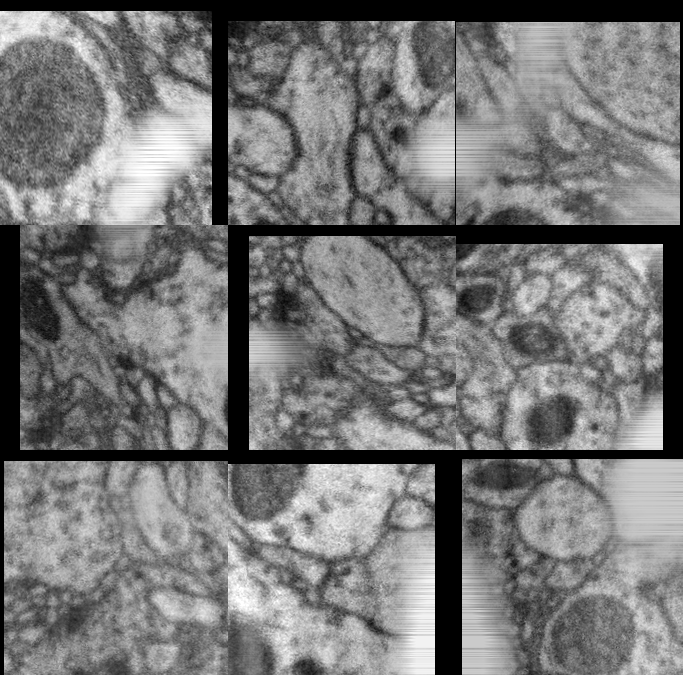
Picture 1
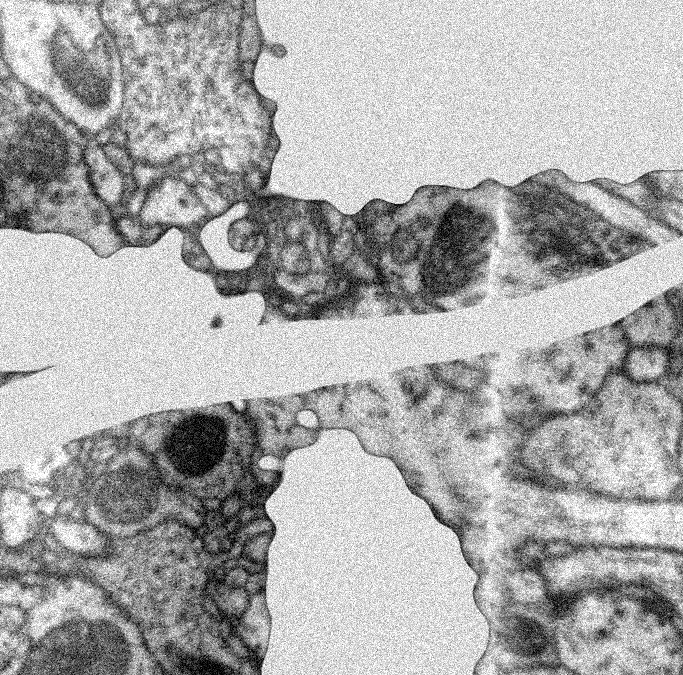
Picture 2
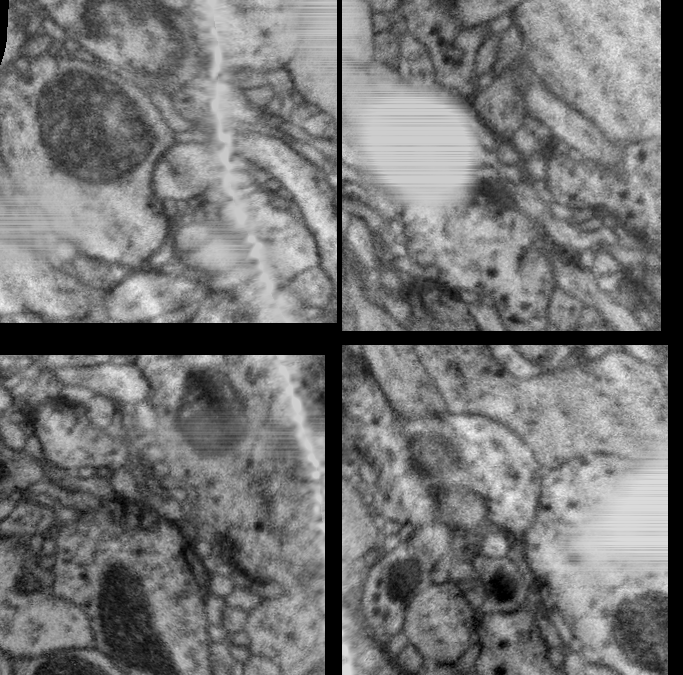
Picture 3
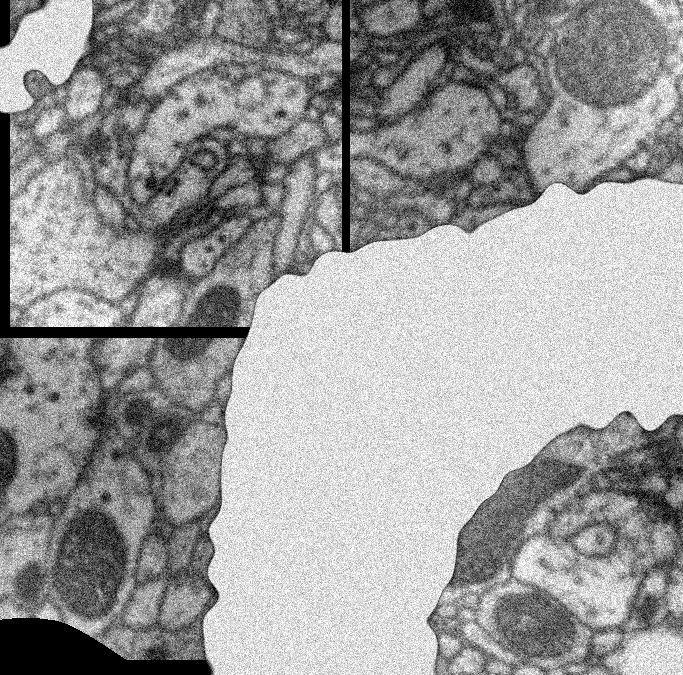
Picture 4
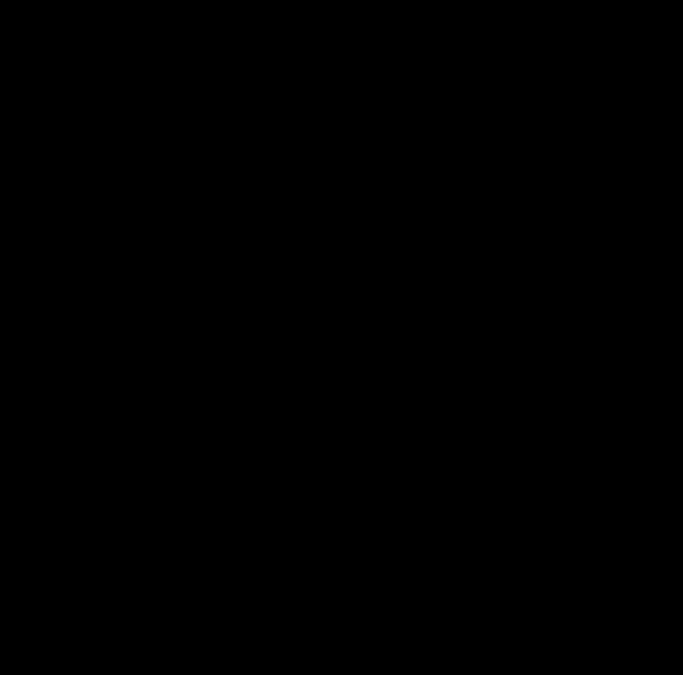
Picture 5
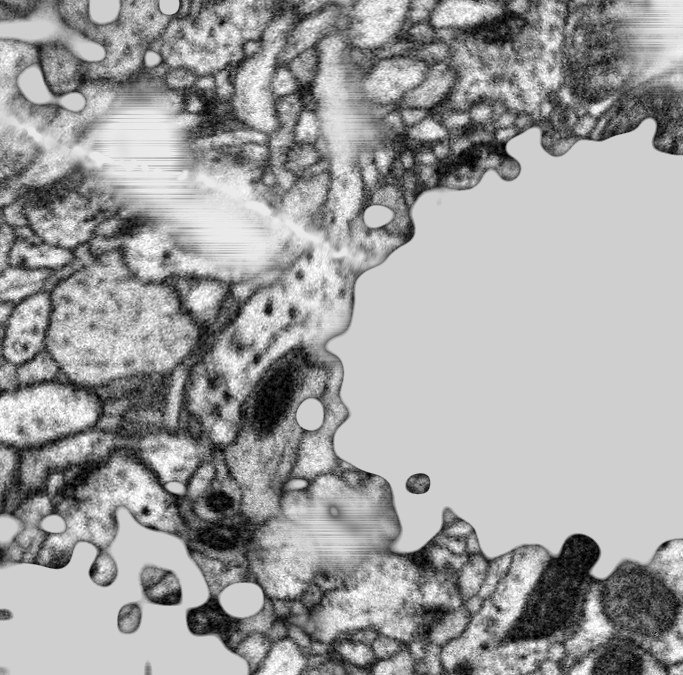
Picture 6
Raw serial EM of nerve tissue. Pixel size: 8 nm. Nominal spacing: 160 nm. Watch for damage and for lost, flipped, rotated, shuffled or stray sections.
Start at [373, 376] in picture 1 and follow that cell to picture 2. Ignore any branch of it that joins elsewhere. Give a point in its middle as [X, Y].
[108, 183]

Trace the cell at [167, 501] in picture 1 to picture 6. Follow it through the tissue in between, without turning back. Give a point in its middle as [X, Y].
[378, 13]

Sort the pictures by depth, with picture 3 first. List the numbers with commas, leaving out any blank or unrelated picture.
3, 4, 6, 2, 1

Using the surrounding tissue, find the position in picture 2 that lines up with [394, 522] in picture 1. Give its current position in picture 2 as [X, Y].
[607, 379]

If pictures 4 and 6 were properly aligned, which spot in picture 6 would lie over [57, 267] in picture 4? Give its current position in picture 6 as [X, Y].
[126, 330]

